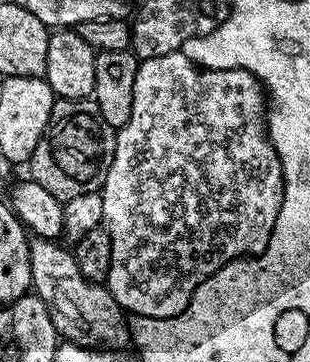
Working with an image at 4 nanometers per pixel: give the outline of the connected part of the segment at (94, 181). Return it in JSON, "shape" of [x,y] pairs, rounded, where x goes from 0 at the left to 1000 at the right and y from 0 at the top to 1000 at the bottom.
{"shape":[[[184,276],[161,307],[161,340],[110,406],[97,448],[100,497],[119,500],[174,550],[213,558],[248,539],[290,539],[332,525],[342,483],[374,414],[377,359],[329,329],[306,276],[200,279]]]}

